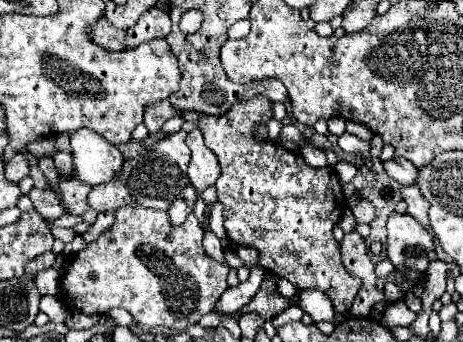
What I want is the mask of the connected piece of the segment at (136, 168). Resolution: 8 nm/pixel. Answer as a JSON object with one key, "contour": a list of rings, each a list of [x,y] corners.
{"contour":[[[175,131],[159,141],[153,137],[145,139],[147,153],[139,159],[125,159],[123,173],[111,179],[109,183],[95,185],[89,193],[89,207],[95,211],[115,211],[123,205],[131,207],[149,207],[149,209],[167,209],[177,193],[189,185],[187,177],[187,161],[189,161],[189,147],[185,145],[187,133]]]}

